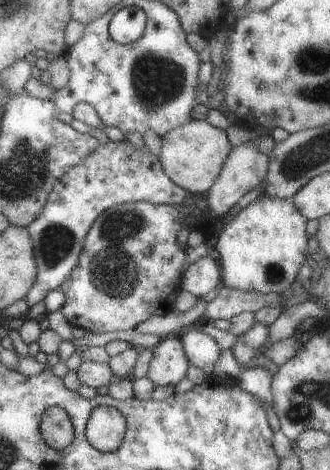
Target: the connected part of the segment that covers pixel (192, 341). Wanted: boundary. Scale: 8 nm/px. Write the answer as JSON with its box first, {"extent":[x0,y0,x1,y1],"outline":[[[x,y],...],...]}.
{"extent":[179,327,221,377],"outline":[[[191,327],[179,334],[179,340],[189,365],[202,369],[207,377],[211,377],[212,369],[221,353],[214,338]]]}

